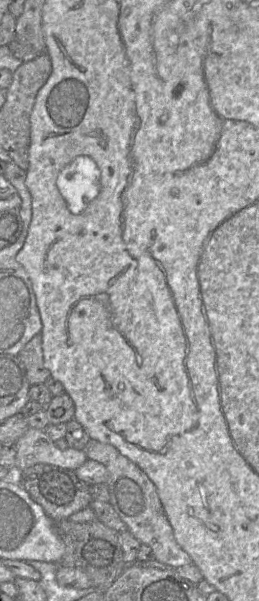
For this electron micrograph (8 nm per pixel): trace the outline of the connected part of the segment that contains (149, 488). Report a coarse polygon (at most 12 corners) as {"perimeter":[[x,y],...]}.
{"perimeter":[[113,445],[83,451],[109,472],[109,503],[172,568],[192,563],[156,486]]}

